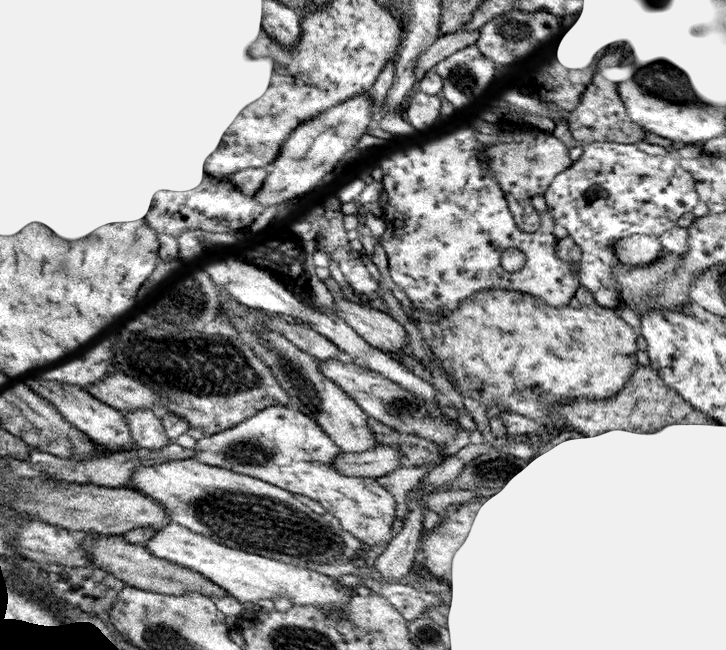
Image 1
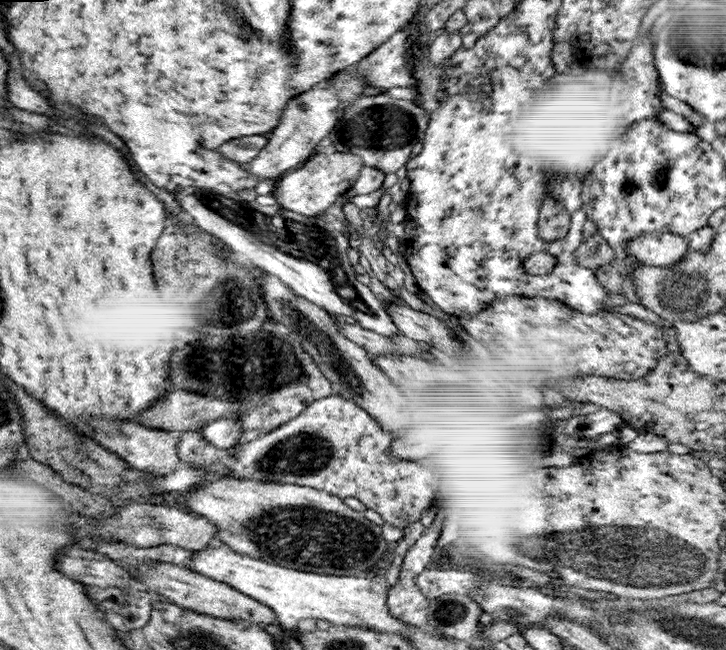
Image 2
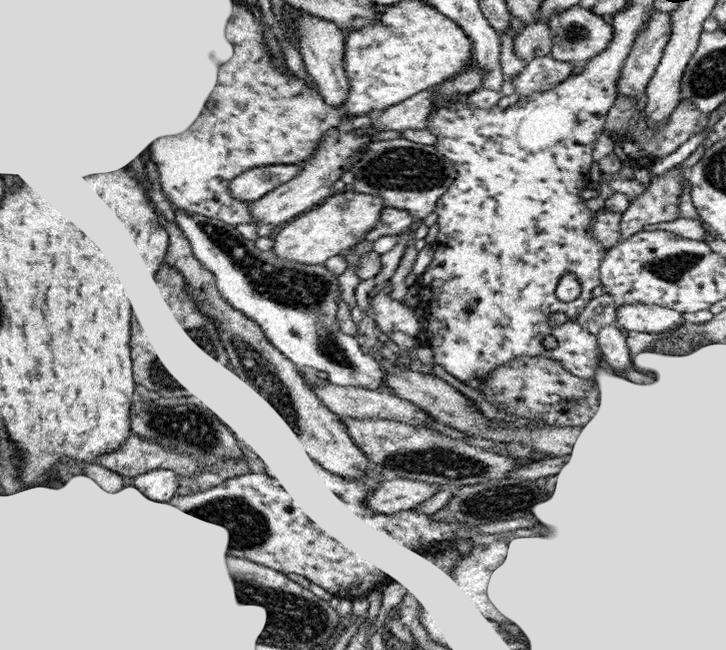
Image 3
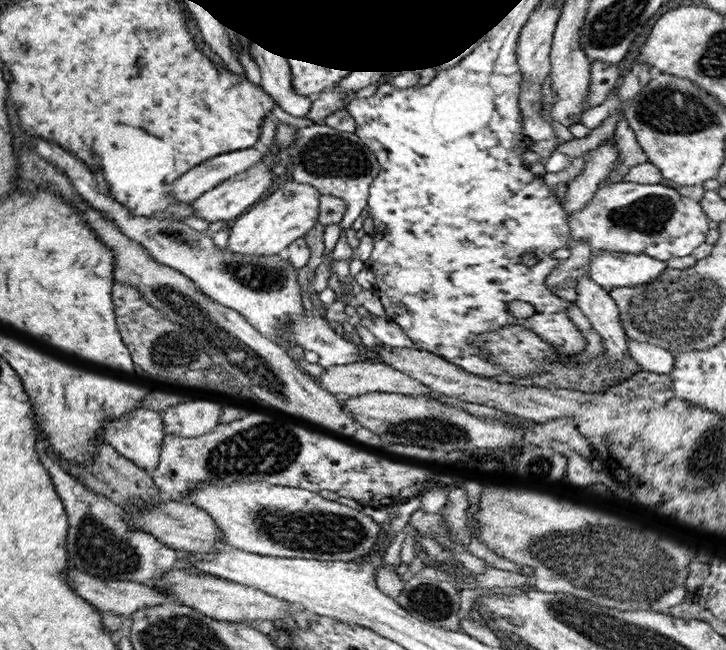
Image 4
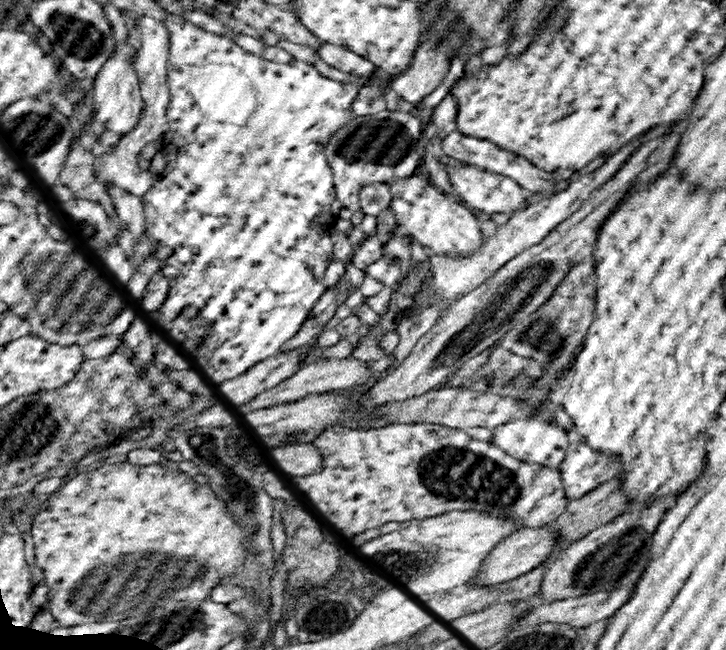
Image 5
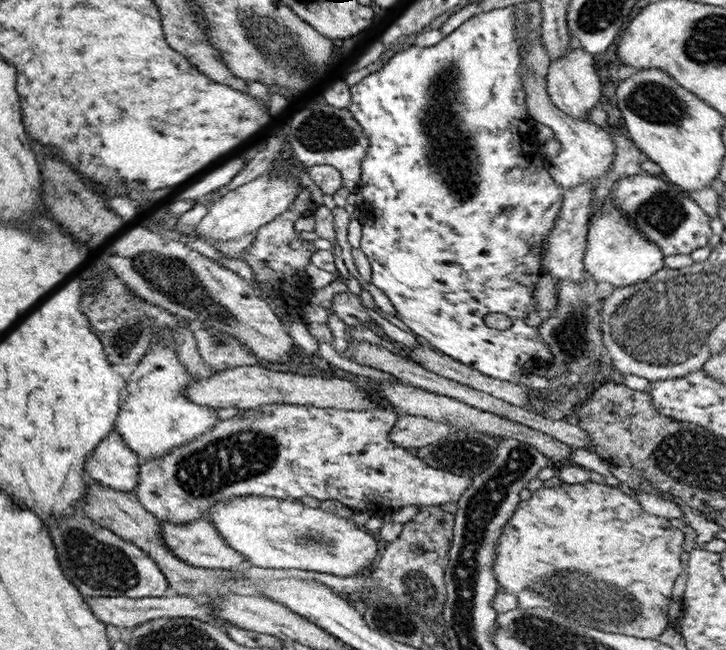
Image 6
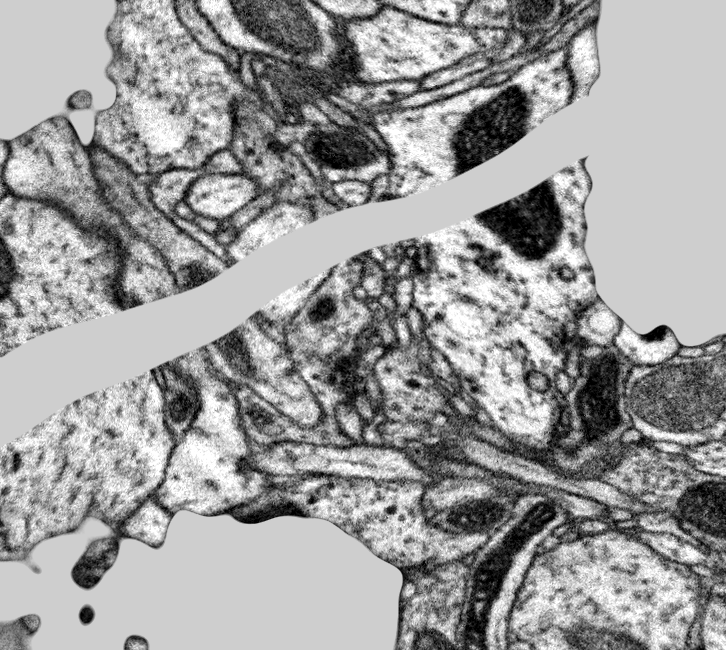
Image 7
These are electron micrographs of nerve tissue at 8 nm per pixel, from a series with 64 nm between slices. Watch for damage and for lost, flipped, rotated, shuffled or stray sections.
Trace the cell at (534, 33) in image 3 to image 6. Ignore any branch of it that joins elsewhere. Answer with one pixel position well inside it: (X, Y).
(421, 12)

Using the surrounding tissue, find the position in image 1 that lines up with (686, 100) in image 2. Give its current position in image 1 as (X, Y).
(652, 130)

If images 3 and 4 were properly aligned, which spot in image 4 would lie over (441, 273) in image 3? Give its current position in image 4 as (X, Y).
(385, 258)

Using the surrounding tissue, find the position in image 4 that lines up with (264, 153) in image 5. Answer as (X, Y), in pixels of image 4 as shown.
(429, 169)

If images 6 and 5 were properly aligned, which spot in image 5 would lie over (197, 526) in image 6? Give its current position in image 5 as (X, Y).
(505, 542)

